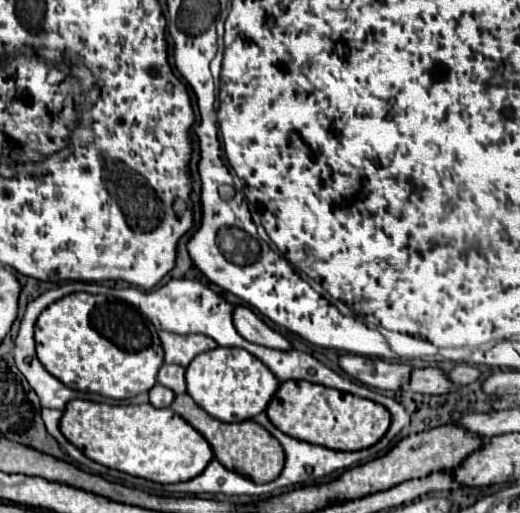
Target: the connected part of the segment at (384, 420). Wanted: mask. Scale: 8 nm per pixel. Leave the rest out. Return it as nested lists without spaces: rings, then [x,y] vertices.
[[[309,381],[281,383],[265,413],[279,431],[291,437],[341,451],[359,451],[375,445],[391,423],[391,415],[383,405]]]

